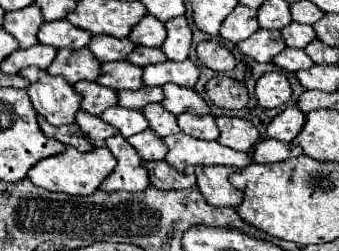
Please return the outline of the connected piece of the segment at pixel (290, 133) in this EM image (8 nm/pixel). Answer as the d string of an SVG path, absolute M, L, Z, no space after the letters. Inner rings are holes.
M289 106L271 120L271 124L267 126L267 136L275 140L291 142L301 132L305 122L307 122L307 116L299 110L299 106Z

